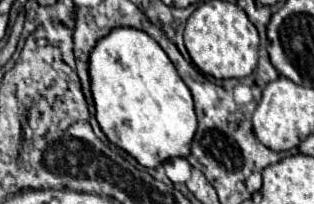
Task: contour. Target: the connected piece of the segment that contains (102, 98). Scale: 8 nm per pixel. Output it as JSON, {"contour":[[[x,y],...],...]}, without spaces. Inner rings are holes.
{"contour":[[[119,26],[99,38],[89,54],[89,78],[91,94],[95,100],[95,118],[109,142],[129,152],[141,166],[147,168],[163,164],[165,160],[175,156],[189,156],[191,138],[197,130],[191,92],[177,74],[165,50],[147,32],[129,26]]]}

